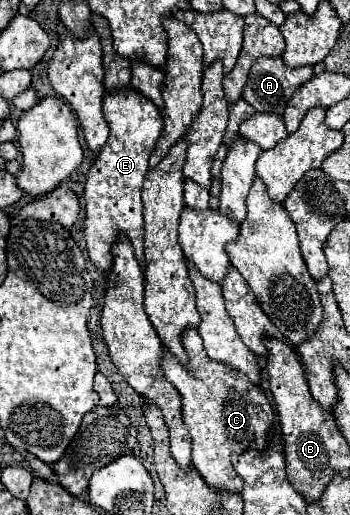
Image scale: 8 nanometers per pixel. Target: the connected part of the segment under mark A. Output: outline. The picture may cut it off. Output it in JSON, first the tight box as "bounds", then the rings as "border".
{"bounds":[243,58,311,116],"border":[[[259,58],[251,66],[243,100],[257,112],[283,116],[289,98],[311,78],[311,66],[291,70],[281,62],[281,58]]]}

